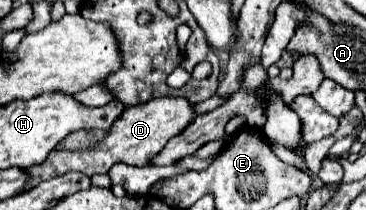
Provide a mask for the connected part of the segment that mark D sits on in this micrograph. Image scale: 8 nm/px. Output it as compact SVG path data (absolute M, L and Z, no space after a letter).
M161 97L161 99L151 99L145 105L133 105L125 107L123 115L119 121L111 125L111 131L105 139L101 139L95 147L89 149L77 149L77 151L65 151L65 149L55 149L39 167L29 167L29 183L23 187L23 191L37 187L37 183L63 175L67 171L81 171L87 177L95 173L109 173L111 165L115 163L125 163L125 165L135 165L143 167L149 163L153 155L157 155L171 137L179 135L191 121L195 119L193 105L187 103L183 97Z

